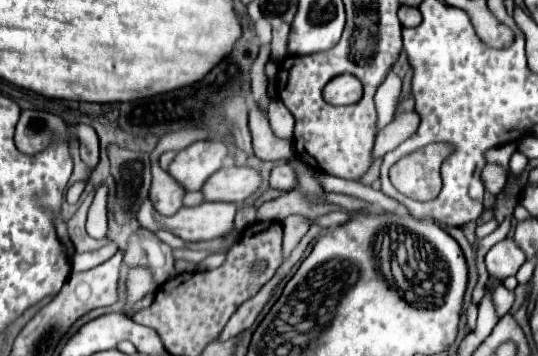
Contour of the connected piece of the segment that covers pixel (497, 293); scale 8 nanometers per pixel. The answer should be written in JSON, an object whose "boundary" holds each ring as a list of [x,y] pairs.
{"boundary":[[[486,284],[486,290],[492,292],[492,304],[496,308],[496,314],[502,318],[504,314],[510,312],[512,304],[514,304],[514,292],[506,290],[504,284],[496,284],[496,286],[490,286]]]}

